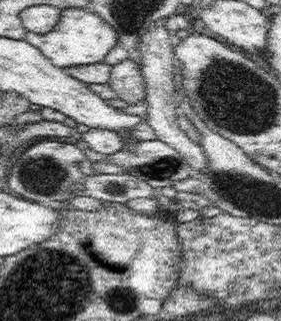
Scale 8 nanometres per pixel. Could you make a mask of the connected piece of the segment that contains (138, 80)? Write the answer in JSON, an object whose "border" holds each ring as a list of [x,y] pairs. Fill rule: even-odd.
{"border":[[[130,58],[112,66],[109,87],[117,93],[117,98],[127,104],[146,100],[146,82],[139,65]]]}

